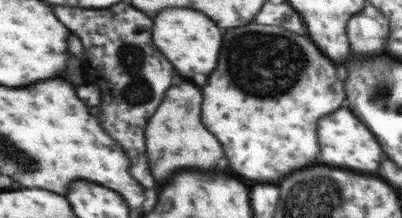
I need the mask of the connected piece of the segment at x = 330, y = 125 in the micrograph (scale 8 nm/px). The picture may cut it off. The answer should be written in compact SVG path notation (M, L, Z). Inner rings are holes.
M339 109L339 113L323 117L323 125L319 125L319 137L323 137L323 163L329 167L349 171L377 171L379 161L383 161L383 153L375 137L347 109Z

